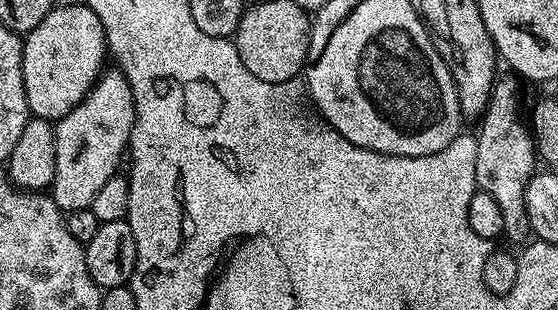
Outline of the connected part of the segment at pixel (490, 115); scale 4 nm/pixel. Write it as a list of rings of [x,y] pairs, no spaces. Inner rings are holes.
[[[501,75],[494,80],[493,90],[489,96],[489,107],[479,118],[481,126],[475,129],[477,138],[475,179],[478,190],[491,195],[491,199],[499,203],[505,228],[504,236],[510,237],[513,241],[525,241],[531,237],[525,191],[527,183],[534,175],[533,161],[538,160],[538,155],[530,126],[517,110],[518,78],[513,75],[508,76]]]

